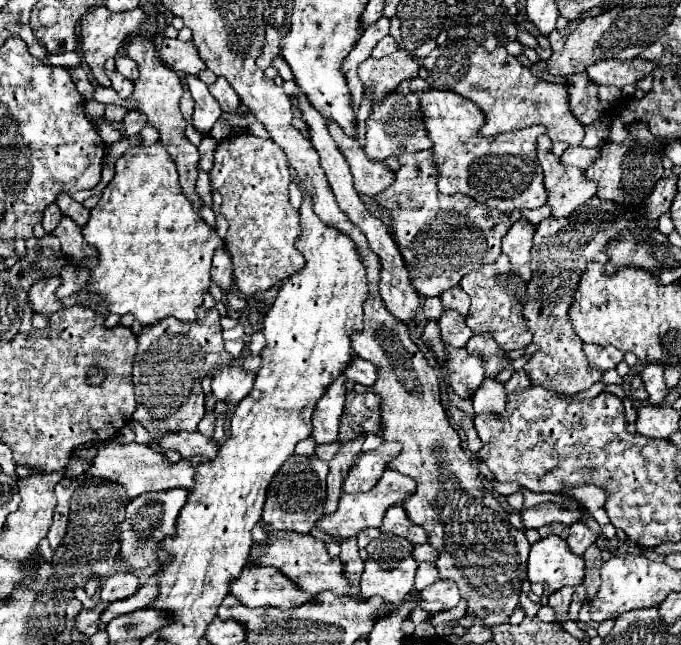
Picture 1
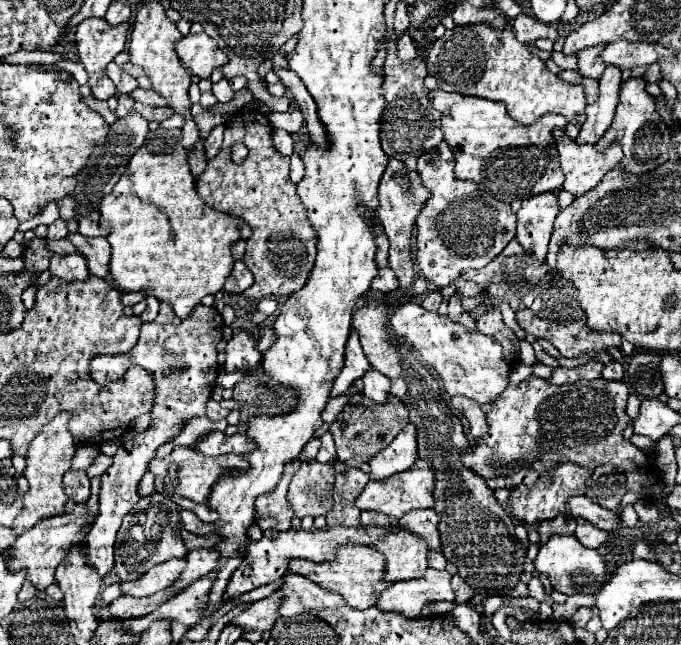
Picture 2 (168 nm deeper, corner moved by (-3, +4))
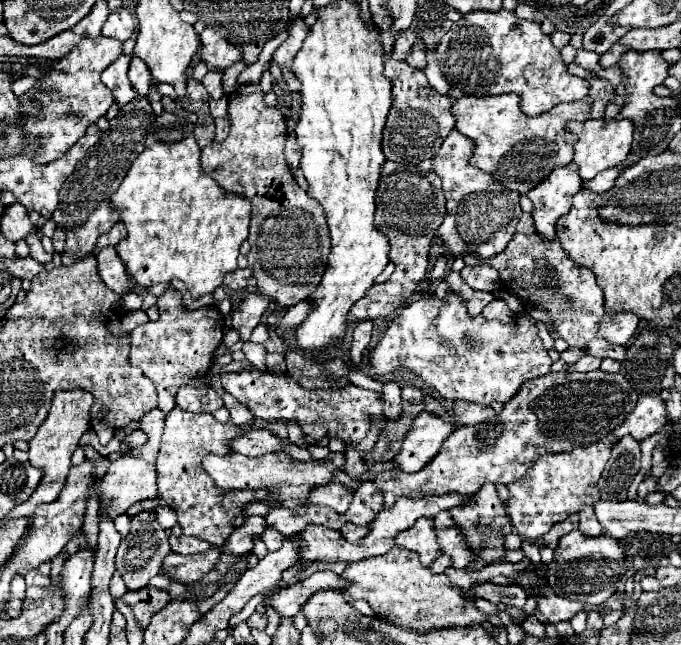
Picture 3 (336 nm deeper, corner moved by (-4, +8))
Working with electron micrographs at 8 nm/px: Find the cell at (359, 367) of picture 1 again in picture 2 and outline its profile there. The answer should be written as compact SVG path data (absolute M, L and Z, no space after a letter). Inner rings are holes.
M369 370L363 376L363 394L371 400L375 400L377 404L385 404L387 396L389 396L389 388L391 388L391 380L387 376L383 376L377 370Z

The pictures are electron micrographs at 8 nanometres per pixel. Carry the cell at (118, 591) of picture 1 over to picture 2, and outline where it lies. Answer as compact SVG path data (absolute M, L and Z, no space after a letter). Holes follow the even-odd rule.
M175 558L175 560L167 560L163 564L157 564L147 574L143 574L137 582L123 582L121 584L123 594L149 596L149 594L155 594L163 588L169 588L183 572L185 562L187 562L187 558Z

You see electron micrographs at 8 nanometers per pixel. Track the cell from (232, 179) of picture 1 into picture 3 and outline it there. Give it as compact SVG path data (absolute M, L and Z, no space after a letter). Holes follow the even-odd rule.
M258 84L252 86L238 86L228 96L228 112L230 112L230 134L222 144L210 144L202 150L202 170L204 174L212 176L224 192L234 192L242 198L252 202L252 222L250 222L250 252L248 252L248 266L254 272L256 290L264 296L270 296L280 306L294 306L308 298L312 288L320 282L324 274L324 264L328 264L330 252L330 236L328 224L324 220L324 210L316 200L312 200L294 180L290 166L284 158L284 140L286 140L286 118L280 110L270 108L264 104L264 94Z

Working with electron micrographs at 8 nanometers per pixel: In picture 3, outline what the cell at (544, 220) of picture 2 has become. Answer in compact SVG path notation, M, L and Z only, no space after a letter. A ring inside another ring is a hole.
M572 164L568 168L558 168L556 172L552 172L552 176L548 176L548 180L544 180L544 184L538 184L536 188L532 188L532 192L528 192L526 196L532 200L532 218L534 218L534 226L536 232L540 236L544 236L546 240L556 240L556 220L568 212L568 208L572 206L572 196L580 190L582 180L576 178L576 168L572 168Z

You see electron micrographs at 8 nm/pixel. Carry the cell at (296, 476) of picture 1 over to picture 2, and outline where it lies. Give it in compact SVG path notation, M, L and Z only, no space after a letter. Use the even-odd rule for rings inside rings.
M317 460L305 462L289 484L287 498L293 504L295 516L325 516L333 506L333 466Z

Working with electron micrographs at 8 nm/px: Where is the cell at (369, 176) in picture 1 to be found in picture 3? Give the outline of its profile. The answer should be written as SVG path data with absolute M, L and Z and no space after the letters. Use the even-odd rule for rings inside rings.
M390 160L384 162L376 198L376 226L388 236L388 256L396 264L396 270L384 284L374 284L362 304L366 302L366 312L372 310L372 318L388 318L400 308L400 304L404 304L414 292L418 292L420 282L428 276L428 246L436 236L436 228L444 220L446 198L442 194L440 178L434 172L424 172L412 162Z

